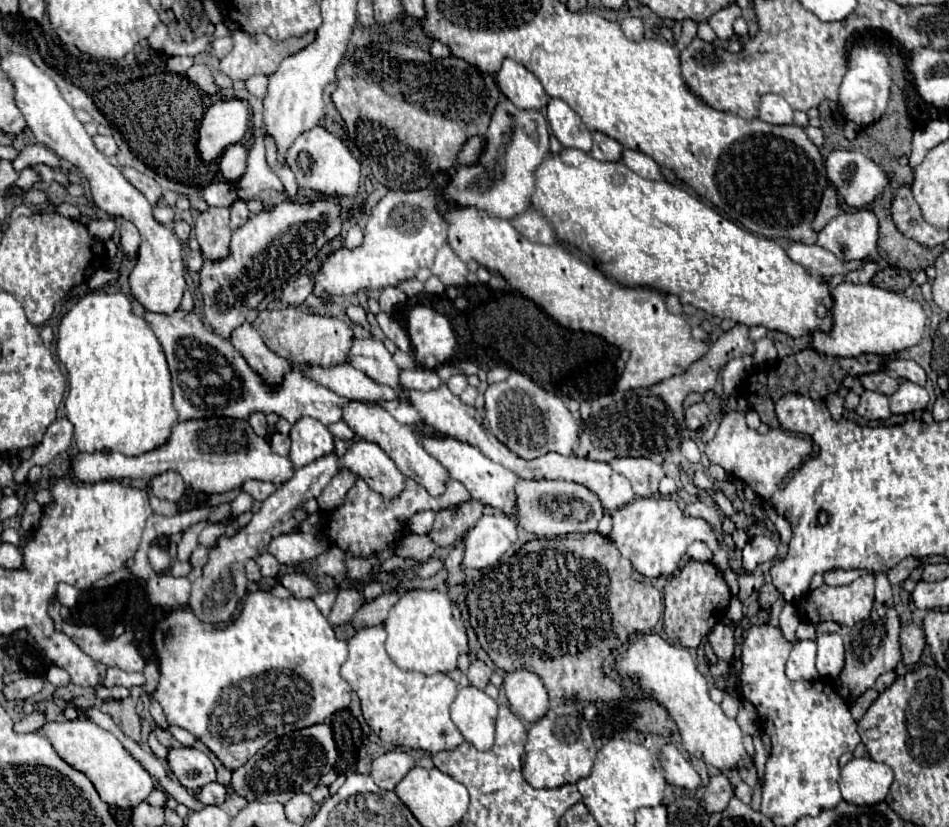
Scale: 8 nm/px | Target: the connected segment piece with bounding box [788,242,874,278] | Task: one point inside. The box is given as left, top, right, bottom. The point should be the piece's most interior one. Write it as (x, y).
(820, 262)

